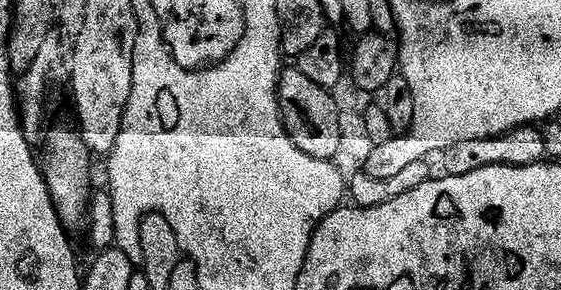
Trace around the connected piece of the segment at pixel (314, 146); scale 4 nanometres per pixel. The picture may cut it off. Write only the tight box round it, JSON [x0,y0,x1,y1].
[277,67,340,161]

